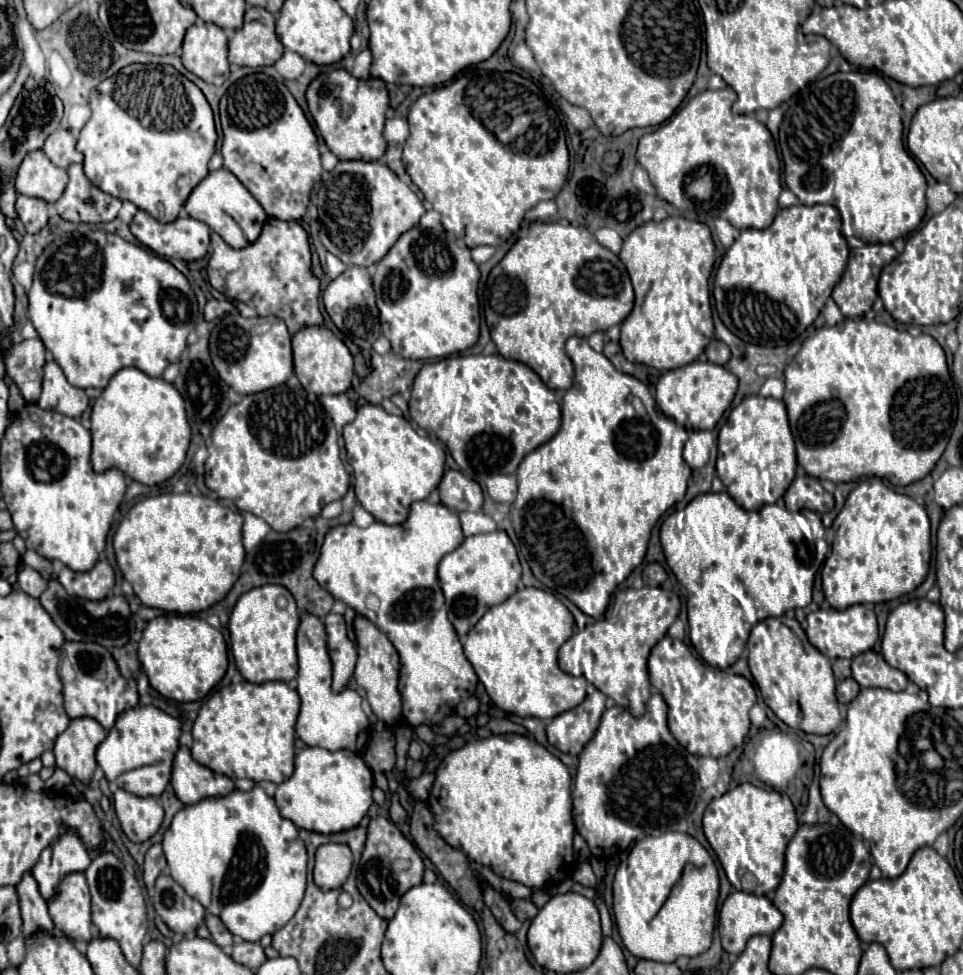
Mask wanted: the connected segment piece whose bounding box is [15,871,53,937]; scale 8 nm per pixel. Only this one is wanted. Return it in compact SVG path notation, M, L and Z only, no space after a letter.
M27 871L19 885L15 887L19 893L19 907L21 907L21 917L23 917L23 933L25 937L35 933L37 929L43 931L53 931L53 921L47 913L47 903L39 893L39 885L33 877L31 871Z

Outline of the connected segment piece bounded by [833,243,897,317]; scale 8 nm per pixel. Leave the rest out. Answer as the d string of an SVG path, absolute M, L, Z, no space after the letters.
M877 243L877 245L863 245L859 249L853 249L853 253L849 255L849 263L847 269L841 277L841 281L835 285L833 289L833 301L839 305L841 313L847 317L859 317L863 313L867 313L873 307L873 301L877 297L877 279L881 269L891 263L895 259L897 251L893 249L893 245L887 243Z

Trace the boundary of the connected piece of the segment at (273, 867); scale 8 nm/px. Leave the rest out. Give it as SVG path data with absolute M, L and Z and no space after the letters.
M261 785L251 791L235 789L225 797L207 797L195 805L187 805L175 813L169 831L163 835L163 851L169 865L169 875L195 897L195 881L203 877L203 869L211 873L211 903L205 909L217 915L231 935L243 941L259 941L267 933L281 929L299 909L307 885L307 849L299 837L299 827L283 819L277 811L273 797Z

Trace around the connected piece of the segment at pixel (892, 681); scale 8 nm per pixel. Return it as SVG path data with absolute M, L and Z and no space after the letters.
M865 655L853 657L851 671L853 671L853 679L861 687L881 687L881 689L891 689L891 691L903 691L909 683L907 675L887 665L887 661L881 655L877 655L873 663L867 663Z

